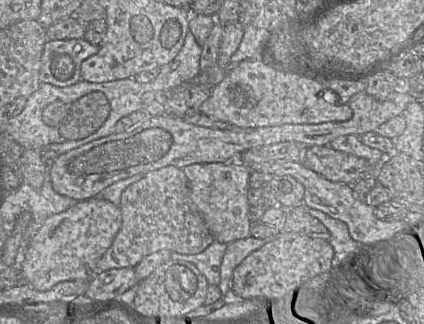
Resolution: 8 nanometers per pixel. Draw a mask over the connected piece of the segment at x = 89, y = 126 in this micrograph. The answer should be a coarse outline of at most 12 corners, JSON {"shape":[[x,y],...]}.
{"shape":[[95,91],[69,106],[58,130],[65,140],[97,131],[110,114]]}

